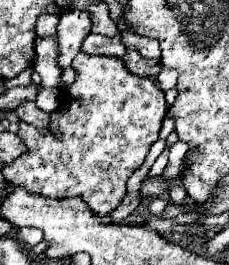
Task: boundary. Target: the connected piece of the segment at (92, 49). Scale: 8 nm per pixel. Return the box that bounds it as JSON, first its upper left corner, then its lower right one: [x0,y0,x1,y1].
[81,33,125,57]

